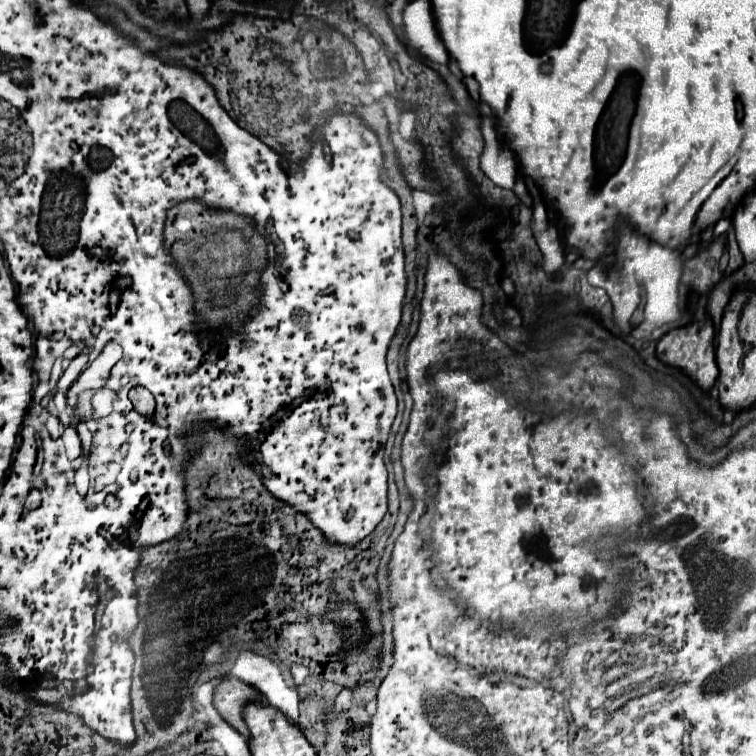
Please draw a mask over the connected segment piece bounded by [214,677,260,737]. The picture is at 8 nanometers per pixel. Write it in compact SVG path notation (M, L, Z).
M234 677L220 679L214 691L216 711L236 731L240 731L244 737L250 737L250 731L246 729L246 723L242 721L242 705L246 705L246 701L260 701L260 693Z

